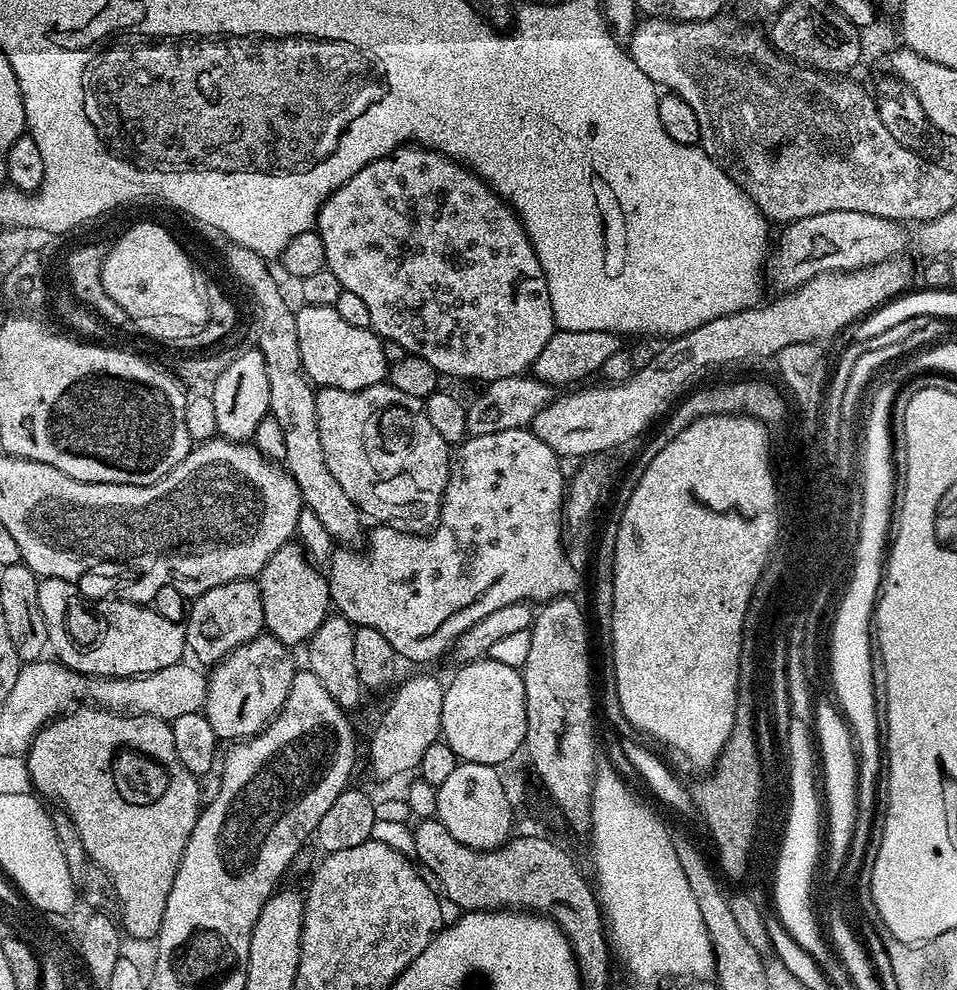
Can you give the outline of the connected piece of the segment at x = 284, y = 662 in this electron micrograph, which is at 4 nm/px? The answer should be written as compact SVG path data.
M261 634L249 644L238 646L211 669L206 715L221 741L249 740L268 727L268 723L280 713L298 671L292 652L293 649L278 642L278 638Z

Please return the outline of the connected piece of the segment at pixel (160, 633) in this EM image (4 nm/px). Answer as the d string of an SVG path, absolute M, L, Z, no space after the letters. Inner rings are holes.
M43 577L38 586L38 606L42 606L42 618L46 618L48 627L48 642L55 659L67 668L72 668L75 672L83 672L85 676L145 676L154 670L162 670L162 666L174 666L181 663L186 656L186 645L184 642L184 624L181 621L171 620L168 616L163 616L160 612L155 612L152 606L145 606L128 600L96 600L93 604L87 604L84 596L79 592L77 585L71 580L62 578Z

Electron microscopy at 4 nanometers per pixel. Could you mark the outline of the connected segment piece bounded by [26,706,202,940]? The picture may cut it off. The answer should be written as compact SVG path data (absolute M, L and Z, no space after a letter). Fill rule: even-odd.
M76 706L57 715L37 733L26 759L33 789L45 801L57 800L57 805L68 812L82 836L86 854L110 876L120 899L118 920L123 931L134 939L155 940L186 842L202 811L201 781L179 761L171 723L153 716L112 712L103 706Z

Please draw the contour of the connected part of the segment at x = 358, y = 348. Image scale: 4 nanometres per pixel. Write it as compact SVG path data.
M304 306L301 309L296 312L298 350L302 354L304 373L313 385L357 392L385 383L390 366L386 354L382 354L384 340L371 328L349 326L335 308Z

